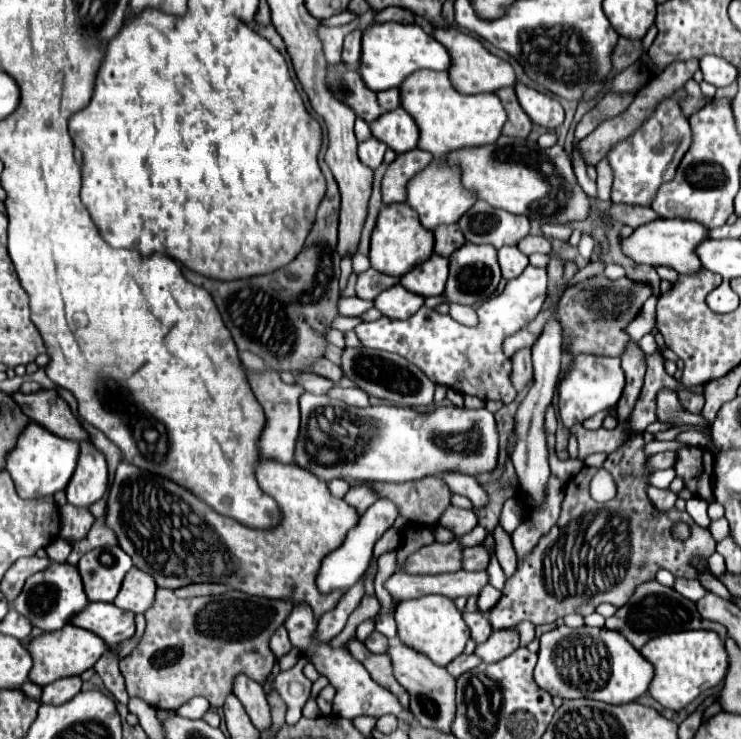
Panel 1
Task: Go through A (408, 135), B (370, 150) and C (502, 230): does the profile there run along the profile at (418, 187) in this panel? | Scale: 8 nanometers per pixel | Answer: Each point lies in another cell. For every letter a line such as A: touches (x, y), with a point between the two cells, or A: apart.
A: apart
B: apart
C: touches (466, 211)

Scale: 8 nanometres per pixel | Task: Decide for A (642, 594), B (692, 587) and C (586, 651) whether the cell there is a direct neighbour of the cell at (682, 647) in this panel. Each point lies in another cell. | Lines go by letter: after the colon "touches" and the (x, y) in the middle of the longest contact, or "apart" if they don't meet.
A: touches (683, 630)
B: apart
C: touches (652, 666)

